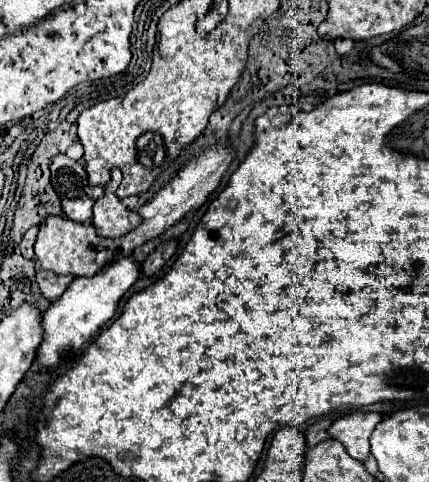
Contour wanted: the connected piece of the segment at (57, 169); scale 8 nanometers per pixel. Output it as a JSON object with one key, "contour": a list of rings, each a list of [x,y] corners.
{"contour":[[[58,154],[58,156],[50,158],[50,182],[56,190],[56,194],[60,196],[66,218],[70,218],[74,222],[84,222],[84,224],[92,220],[92,204],[104,194],[104,188],[88,184],[88,176],[86,176],[82,160],[72,160],[66,154]]]}

